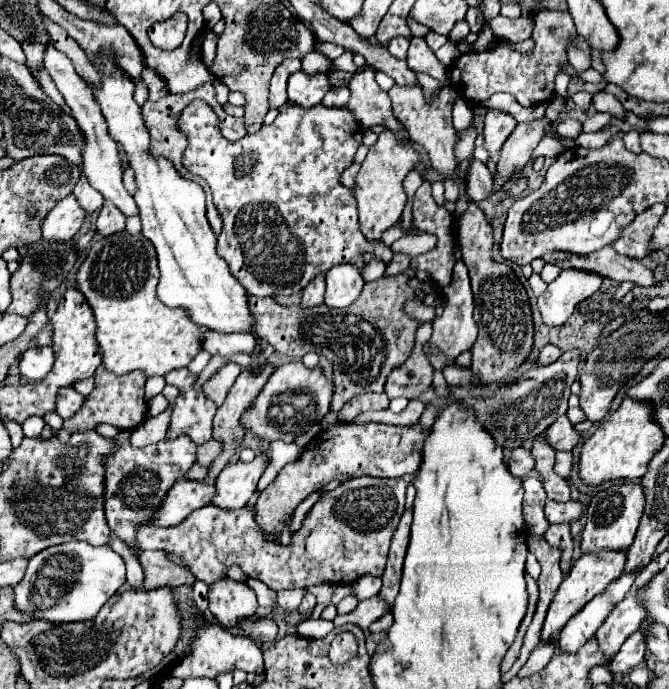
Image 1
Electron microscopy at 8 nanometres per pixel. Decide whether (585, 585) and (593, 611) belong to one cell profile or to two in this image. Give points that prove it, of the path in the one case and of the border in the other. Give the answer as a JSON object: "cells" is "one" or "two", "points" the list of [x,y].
{"cells":"two","points":[[557,639],[559,639],[560,632],[564,629],[566,622],[582,610],[588,602],[591,602],[592,598],[603,593],[604,588],[623,573]]}

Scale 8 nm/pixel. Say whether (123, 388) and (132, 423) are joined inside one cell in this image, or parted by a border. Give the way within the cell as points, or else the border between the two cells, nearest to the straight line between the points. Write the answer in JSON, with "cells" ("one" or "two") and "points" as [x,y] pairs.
{"cells":"one","points":[[135,421]]}

